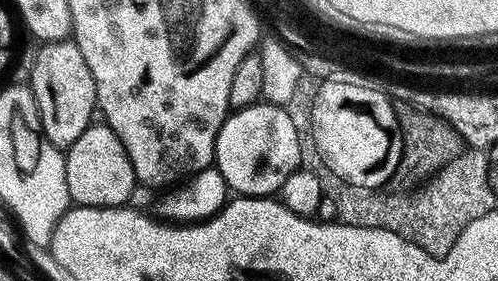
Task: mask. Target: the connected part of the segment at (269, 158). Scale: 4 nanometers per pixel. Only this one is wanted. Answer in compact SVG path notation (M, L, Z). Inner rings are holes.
M256 103L230 112L221 124L215 143L215 168L221 172L234 194L246 197L268 197L276 194L282 183L301 165L295 125L285 107L268 103Z

